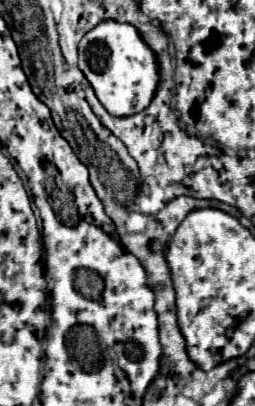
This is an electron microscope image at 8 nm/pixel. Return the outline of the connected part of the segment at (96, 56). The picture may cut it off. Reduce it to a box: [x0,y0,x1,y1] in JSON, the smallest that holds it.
[79,21,157,117]

